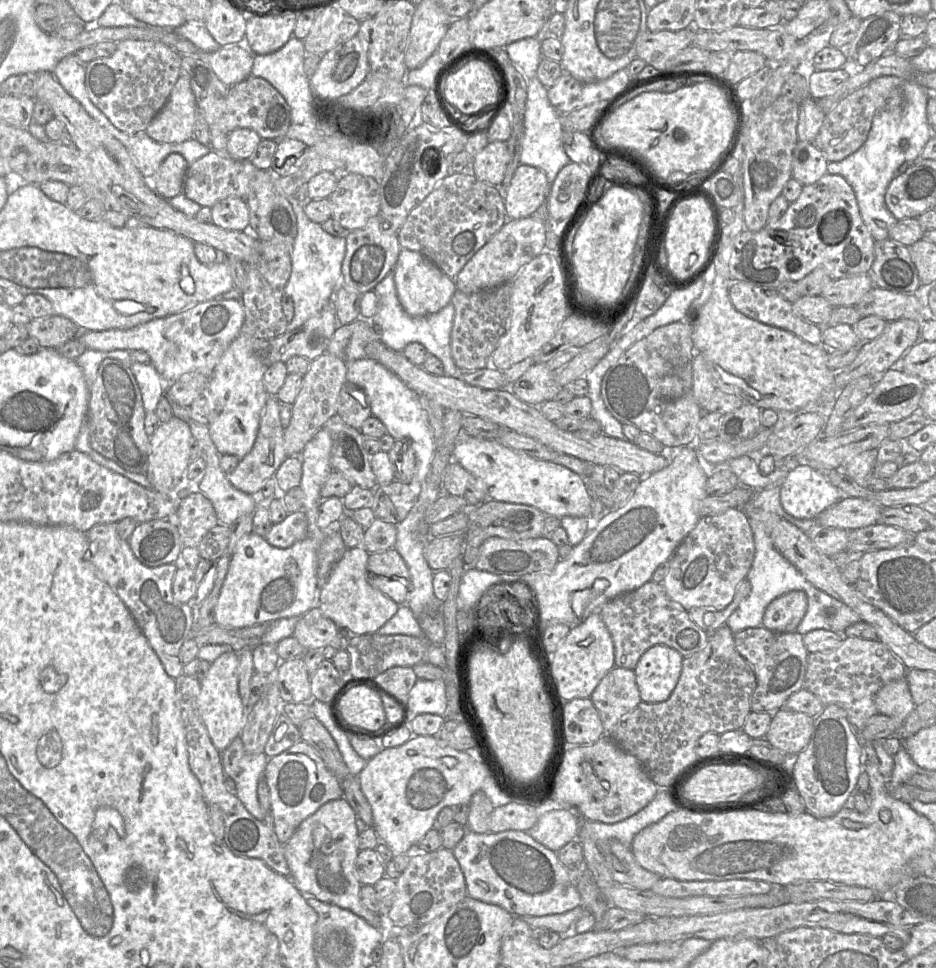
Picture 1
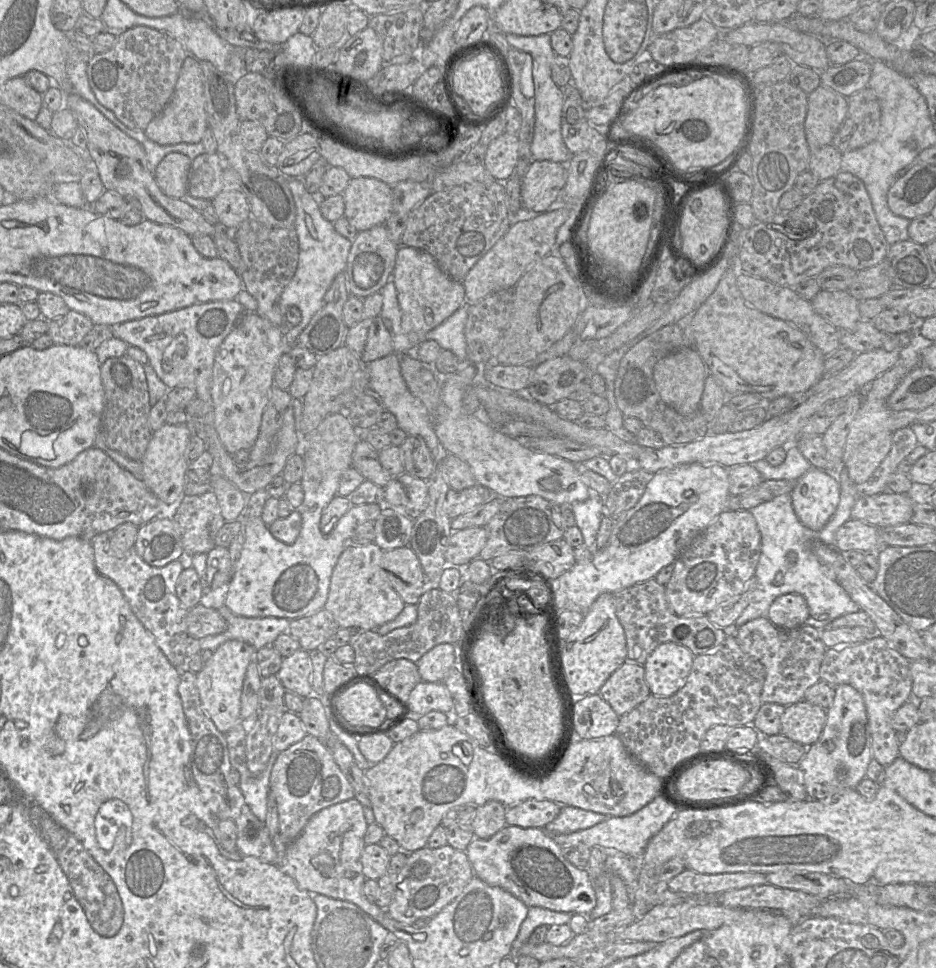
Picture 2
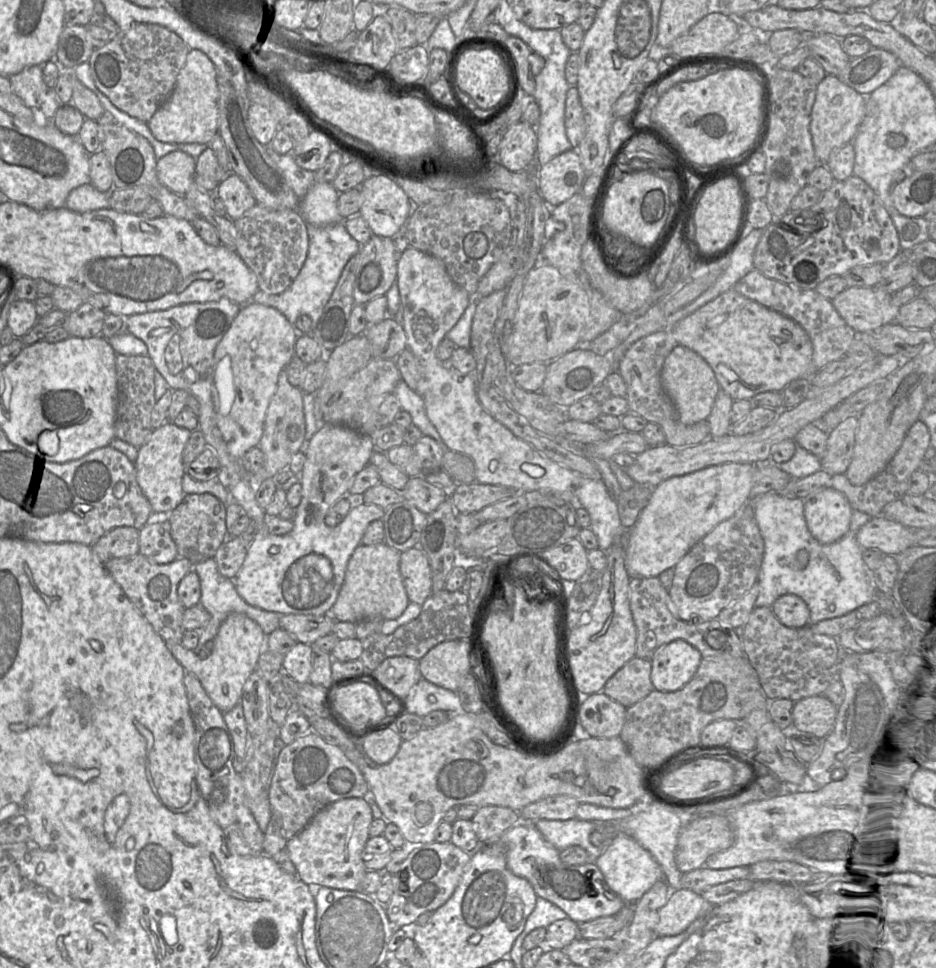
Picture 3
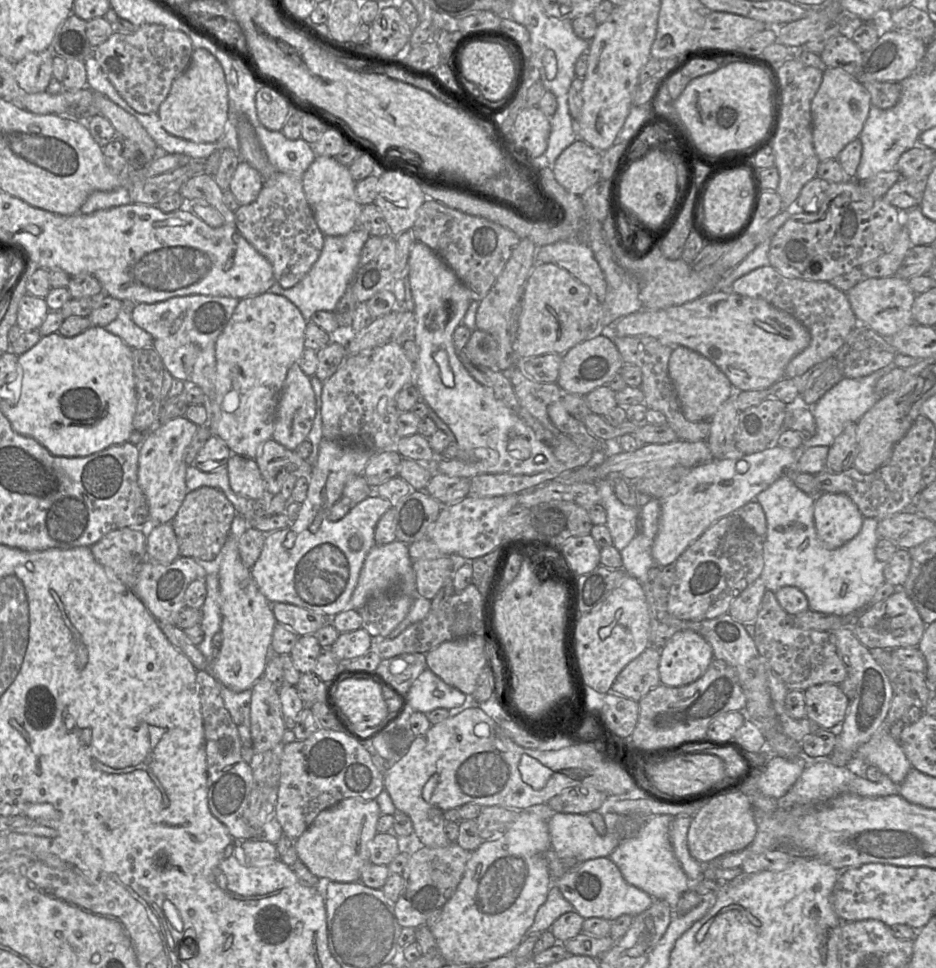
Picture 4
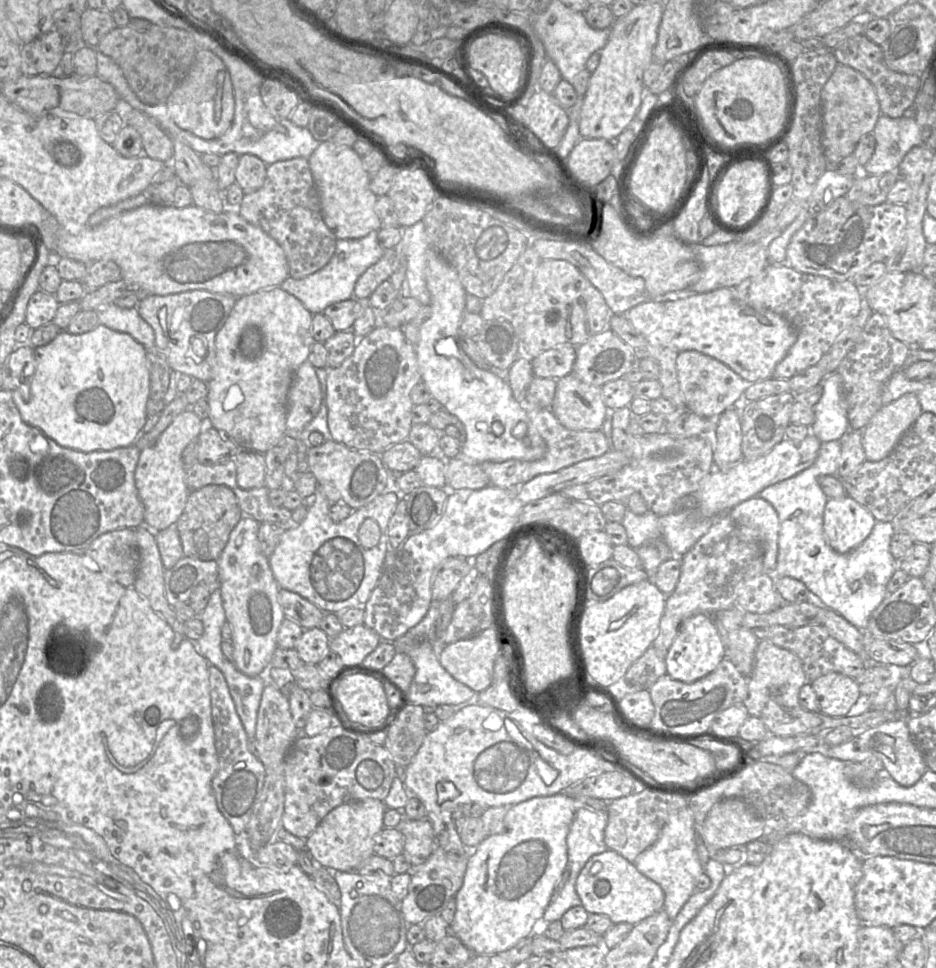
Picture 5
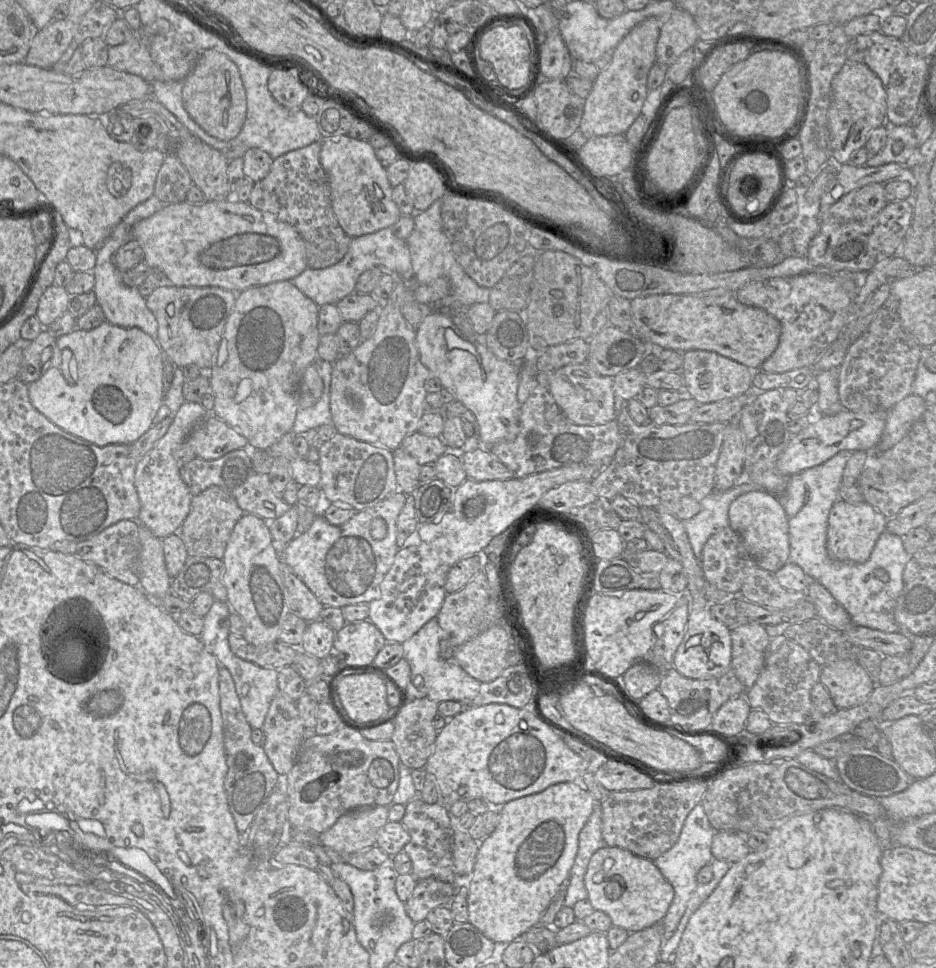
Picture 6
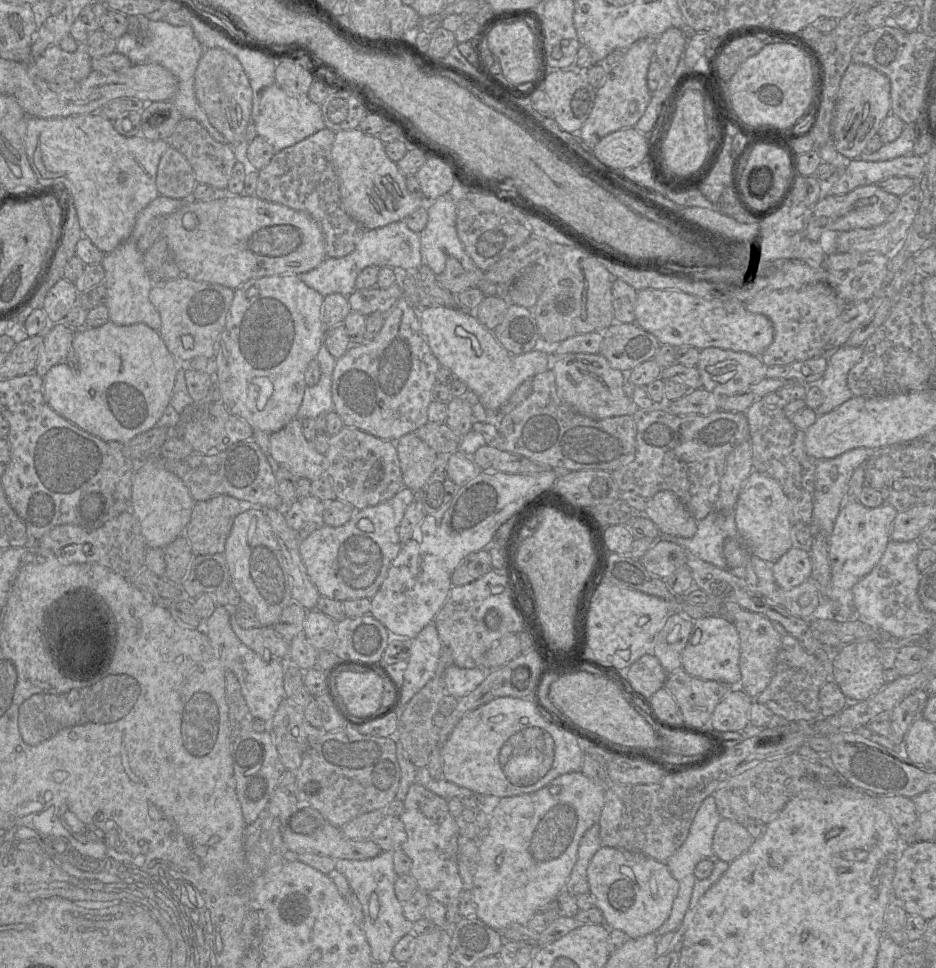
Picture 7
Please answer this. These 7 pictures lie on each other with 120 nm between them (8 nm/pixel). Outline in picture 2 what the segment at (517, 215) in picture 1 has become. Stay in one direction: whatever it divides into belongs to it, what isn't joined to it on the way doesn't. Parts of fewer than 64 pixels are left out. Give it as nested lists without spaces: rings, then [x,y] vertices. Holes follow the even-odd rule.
[[[533,161],[521,181],[522,207],[535,213],[546,212],[553,202],[562,198],[566,180],[566,164]]]

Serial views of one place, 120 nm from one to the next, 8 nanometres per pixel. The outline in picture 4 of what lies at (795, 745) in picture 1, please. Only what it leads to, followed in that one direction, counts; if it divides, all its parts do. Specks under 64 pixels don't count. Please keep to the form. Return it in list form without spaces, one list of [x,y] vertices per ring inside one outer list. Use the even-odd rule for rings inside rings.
[[[822,683],[807,688],[804,692],[806,717],[819,728],[836,730],[844,720],[850,699],[840,686]]]

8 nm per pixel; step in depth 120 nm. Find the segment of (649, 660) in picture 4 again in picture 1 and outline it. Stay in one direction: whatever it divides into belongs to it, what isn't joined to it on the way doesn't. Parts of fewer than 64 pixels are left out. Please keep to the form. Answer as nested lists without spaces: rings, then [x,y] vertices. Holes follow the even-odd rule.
[[[615,666],[600,681],[590,699],[606,734],[611,732],[641,702],[634,670]]]

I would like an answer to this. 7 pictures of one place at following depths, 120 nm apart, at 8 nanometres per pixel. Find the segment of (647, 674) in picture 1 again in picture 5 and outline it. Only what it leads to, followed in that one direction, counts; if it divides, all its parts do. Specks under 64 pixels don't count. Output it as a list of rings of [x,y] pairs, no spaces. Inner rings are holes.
[[[697,613],[682,624],[665,654],[667,674],[675,680],[694,682],[714,671],[723,658],[725,647],[714,617],[707,613]]]

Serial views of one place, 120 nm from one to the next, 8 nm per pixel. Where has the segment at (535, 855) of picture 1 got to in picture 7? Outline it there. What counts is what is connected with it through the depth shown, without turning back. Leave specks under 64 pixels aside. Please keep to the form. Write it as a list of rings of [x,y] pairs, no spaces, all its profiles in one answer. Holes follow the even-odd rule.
[[[601,846],[587,868],[589,891],[609,929],[624,931],[637,938],[657,931],[671,914],[679,883],[666,862],[639,852]]]

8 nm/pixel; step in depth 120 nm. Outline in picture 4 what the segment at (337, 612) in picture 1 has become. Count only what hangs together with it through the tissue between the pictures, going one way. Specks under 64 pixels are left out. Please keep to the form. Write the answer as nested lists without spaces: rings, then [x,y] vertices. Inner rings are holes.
[[[398,540],[389,544],[375,545],[368,552],[348,608],[360,610],[374,595],[385,592],[401,592],[412,598],[419,597],[408,545]]]

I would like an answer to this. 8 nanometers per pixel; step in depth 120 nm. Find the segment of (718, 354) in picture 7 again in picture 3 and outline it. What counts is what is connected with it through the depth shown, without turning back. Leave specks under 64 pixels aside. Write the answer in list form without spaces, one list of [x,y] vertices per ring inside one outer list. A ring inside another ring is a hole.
[[[676,345],[663,363],[660,379],[682,423],[691,425],[707,420],[720,386],[714,371],[699,354],[685,346]]]

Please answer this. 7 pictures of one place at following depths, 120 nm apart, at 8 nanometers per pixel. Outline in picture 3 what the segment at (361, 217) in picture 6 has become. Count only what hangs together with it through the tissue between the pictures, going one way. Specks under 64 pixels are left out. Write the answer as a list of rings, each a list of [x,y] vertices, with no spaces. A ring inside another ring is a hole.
[[[315,182],[307,194],[300,200],[298,211],[307,224],[323,227],[343,223],[338,211],[339,192],[332,183]]]

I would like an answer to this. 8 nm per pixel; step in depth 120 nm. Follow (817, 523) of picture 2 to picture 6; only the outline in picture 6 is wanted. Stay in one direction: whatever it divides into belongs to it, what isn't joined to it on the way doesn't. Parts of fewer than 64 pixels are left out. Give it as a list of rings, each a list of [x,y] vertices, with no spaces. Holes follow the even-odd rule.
[[[838,499],[832,506],[828,517],[827,551],[829,556],[839,562],[866,562],[879,539],[886,530],[888,519],[866,502],[850,504]]]

